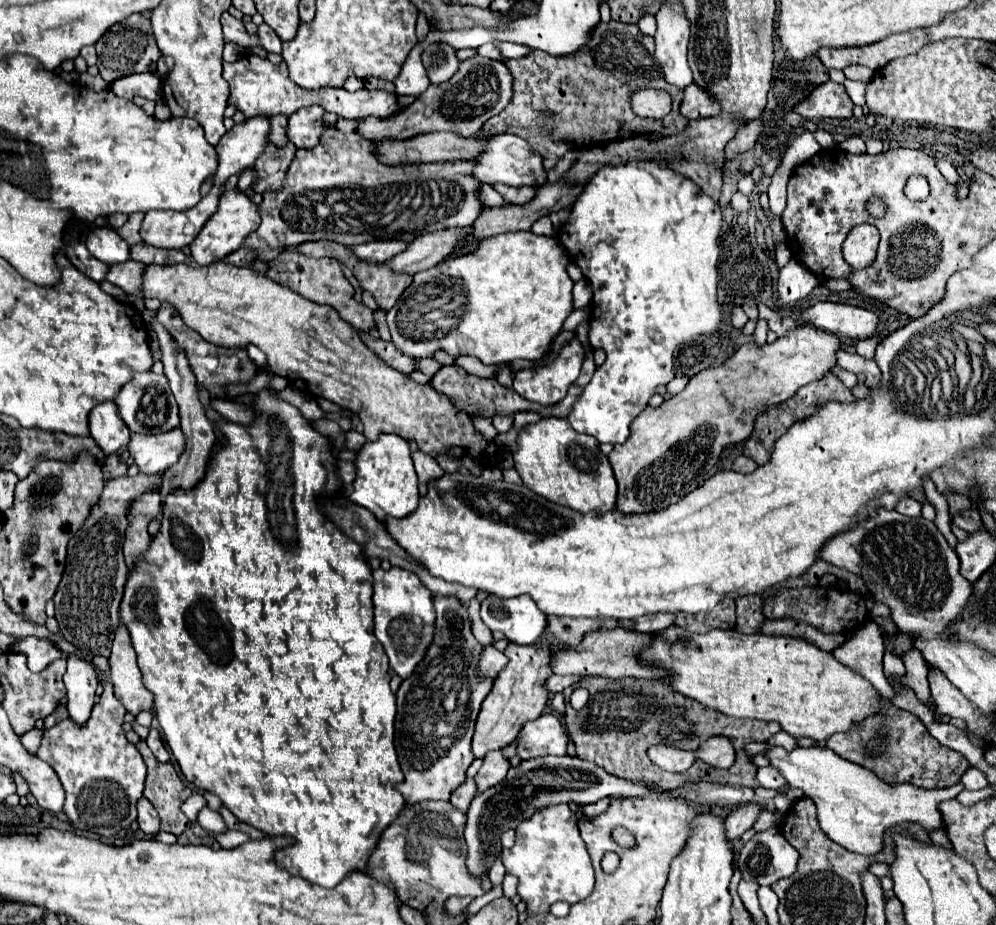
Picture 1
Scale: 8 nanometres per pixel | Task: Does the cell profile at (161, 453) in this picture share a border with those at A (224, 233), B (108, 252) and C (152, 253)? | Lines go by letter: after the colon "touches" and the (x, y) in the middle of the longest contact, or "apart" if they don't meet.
A: apart
B: apart
C: apart

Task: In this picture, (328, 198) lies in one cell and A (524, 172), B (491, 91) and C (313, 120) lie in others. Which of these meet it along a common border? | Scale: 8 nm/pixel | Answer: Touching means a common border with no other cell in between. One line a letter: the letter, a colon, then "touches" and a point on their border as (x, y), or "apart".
A: touches (474, 176)
B: touches (364, 138)
C: touches (316, 144)

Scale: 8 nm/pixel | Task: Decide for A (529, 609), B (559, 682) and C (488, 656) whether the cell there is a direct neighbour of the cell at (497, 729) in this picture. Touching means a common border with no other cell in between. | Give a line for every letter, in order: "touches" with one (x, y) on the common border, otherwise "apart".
A: touches (533, 641)
B: touches (546, 682)
C: touches (504, 666)

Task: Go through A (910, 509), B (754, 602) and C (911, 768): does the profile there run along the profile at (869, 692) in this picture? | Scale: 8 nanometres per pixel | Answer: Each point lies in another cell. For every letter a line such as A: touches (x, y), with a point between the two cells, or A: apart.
A: apart
B: touches (746, 632)
C: touches (855, 725)

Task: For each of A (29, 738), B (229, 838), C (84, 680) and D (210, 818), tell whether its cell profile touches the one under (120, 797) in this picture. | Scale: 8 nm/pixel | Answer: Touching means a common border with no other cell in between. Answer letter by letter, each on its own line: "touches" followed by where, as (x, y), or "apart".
A: touches (40, 741)
B: apart
C: touches (87, 721)
D: apart

